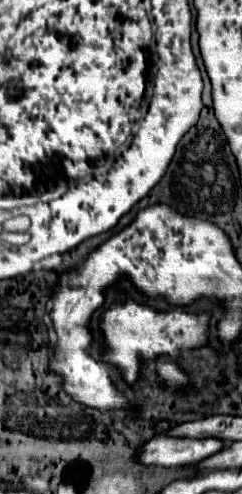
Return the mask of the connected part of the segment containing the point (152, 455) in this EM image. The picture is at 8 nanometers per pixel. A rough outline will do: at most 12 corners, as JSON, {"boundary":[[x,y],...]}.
{"boundary":[[153,437],[143,465],[197,465],[225,447],[221,439]]}

